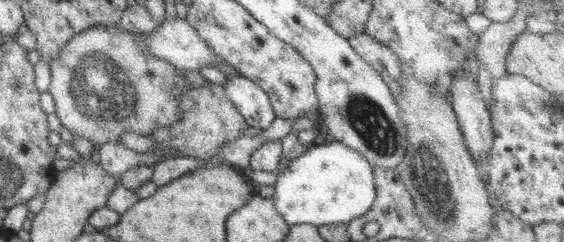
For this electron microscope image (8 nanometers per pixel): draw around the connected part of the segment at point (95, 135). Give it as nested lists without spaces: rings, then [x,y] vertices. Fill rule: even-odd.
[[[92,25],[75,34],[51,62],[51,72],[48,91],[56,100],[56,114],[61,124],[73,137],[85,137],[95,148],[107,143],[121,144],[121,136],[127,132],[149,136],[156,130],[175,124],[181,116],[181,94],[193,88],[186,70],[177,69],[172,63],[151,55],[142,43],[140,32],[125,31],[117,25]]]

